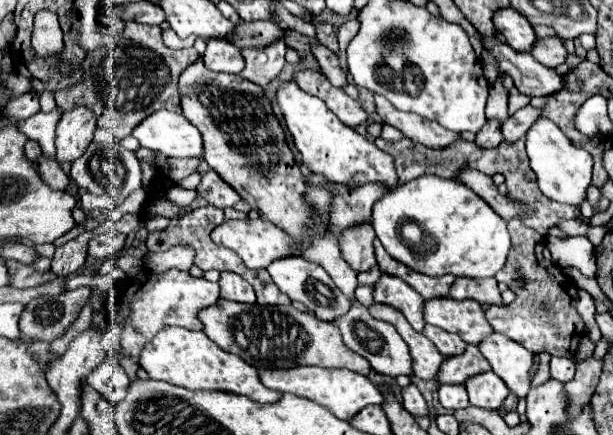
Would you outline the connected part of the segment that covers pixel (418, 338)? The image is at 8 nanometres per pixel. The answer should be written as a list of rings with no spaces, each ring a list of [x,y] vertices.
[[[378,303],[370,305],[368,311],[374,319],[380,319],[380,321],[394,325],[396,331],[400,333],[400,337],[408,343],[410,355],[412,355],[412,361],[414,361],[414,375],[424,379],[424,381],[436,379],[440,365],[444,361],[444,357],[436,351],[436,347],[432,347],[432,343],[428,343],[428,339],[422,333],[414,331],[412,325],[398,311],[392,311],[392,309],[378,305]]]

